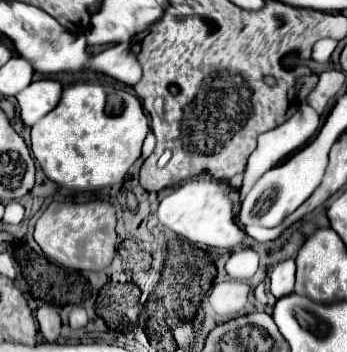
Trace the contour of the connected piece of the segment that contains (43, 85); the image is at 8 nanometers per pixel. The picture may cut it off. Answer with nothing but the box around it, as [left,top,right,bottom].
[16,80,62,126]

